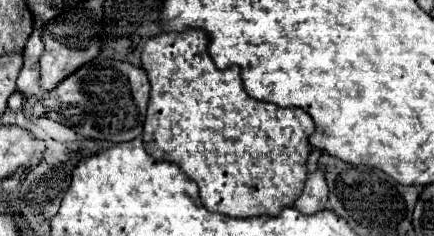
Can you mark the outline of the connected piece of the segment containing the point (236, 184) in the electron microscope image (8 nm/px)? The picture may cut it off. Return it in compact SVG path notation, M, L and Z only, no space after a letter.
M204 30L164 32L152 36L142 50L142 68L150 78L150 104L144 120L144 148L154 160L168 160L198 184L200 200L210 212L228 216L278 214L282 206L294 204L304 186L306 158L312 152L308 136L314 132L314 120L302 108L280 108L270 102L254 100L246 94L240 68L220 70L208 54L210 38Z

